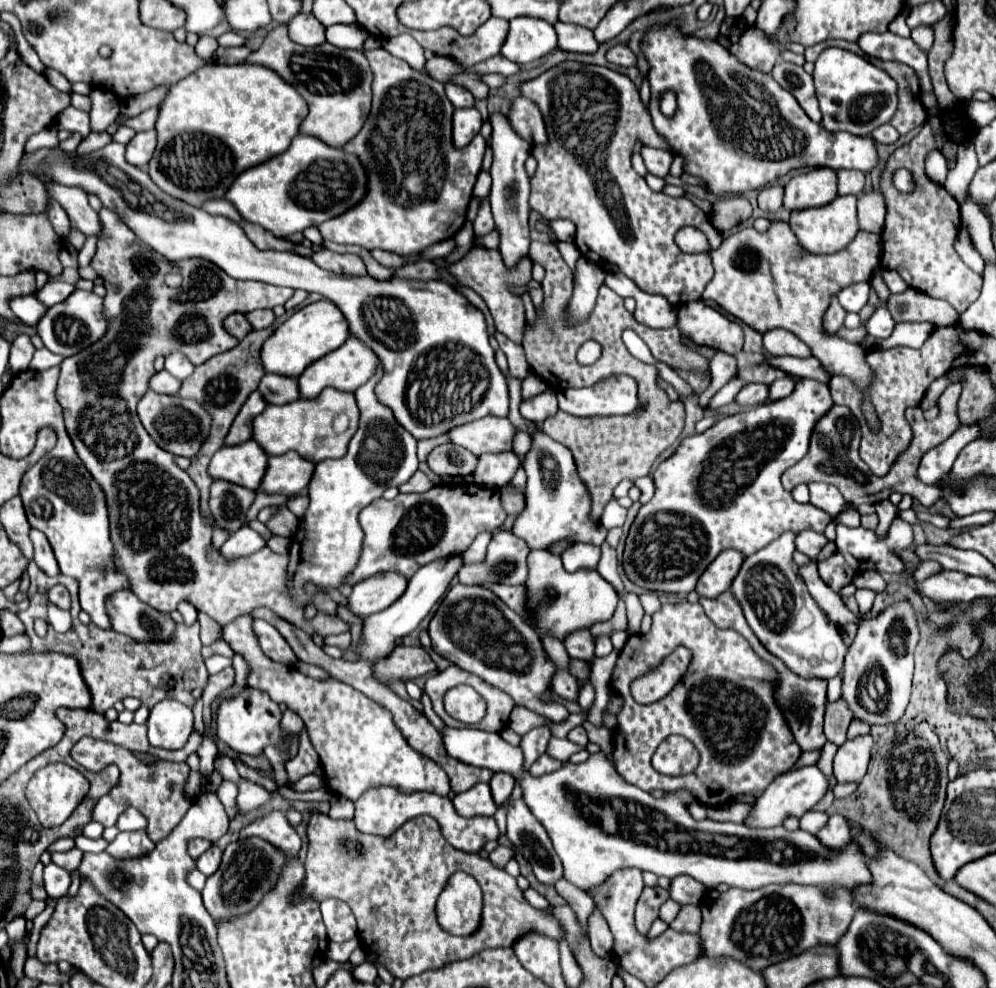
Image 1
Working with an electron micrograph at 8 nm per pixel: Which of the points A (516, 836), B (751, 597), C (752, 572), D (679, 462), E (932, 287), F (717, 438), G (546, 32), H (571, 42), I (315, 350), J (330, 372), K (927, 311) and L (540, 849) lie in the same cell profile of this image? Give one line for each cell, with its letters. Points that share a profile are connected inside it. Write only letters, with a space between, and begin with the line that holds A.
A L
B C
D F
E
G
H
I
J
K

